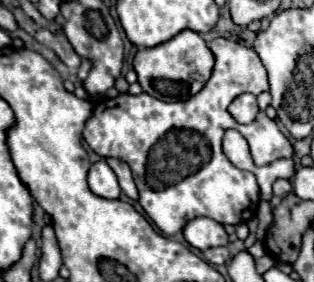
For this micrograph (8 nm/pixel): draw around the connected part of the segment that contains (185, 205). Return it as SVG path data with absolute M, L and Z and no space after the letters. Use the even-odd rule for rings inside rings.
M224 37L210 41L208 47L216 59L212 77L202 91L188 101L164 103L148 93L124 93L114 99L98 101L84 129L86 143L98 155L116 157L130 165L134 183L138 187L138 203L156 223L156 227L168 237L180 233L184 225L196 217L210 217L222 225L238 225L256 215L260 187L254 173L242 171L226 161L226 155L222 153L222 135L226 129L236 129L244 135L250 145L254 165L270 165L272 161L292 157L294 153L292 143L278 129L276 121L264 111L260 111L252 123L244 125L236 123L228 113L228 105L234 97L242 93L260 95L262 91L268 91L266 69L256 51ZM196 135L202 137L210 147L208 161L204 161L204 155L200 155L200 139ZM162 175L186 177L162 189Z

